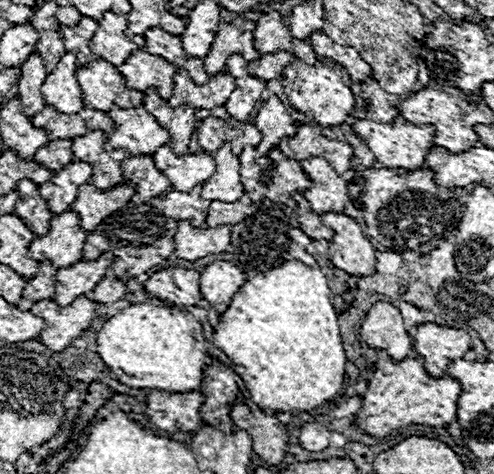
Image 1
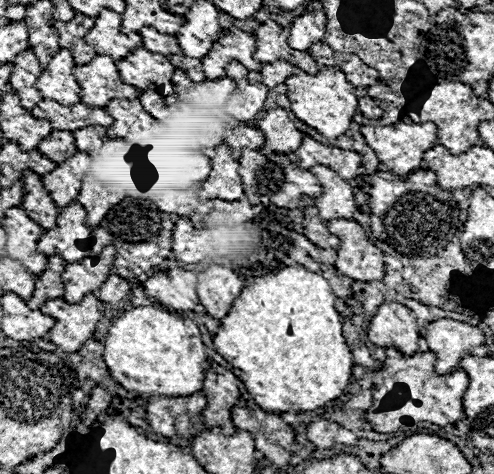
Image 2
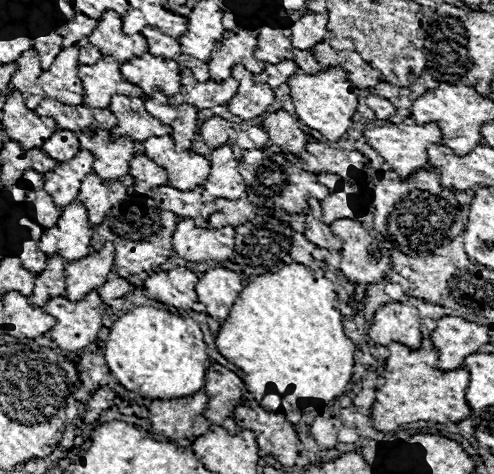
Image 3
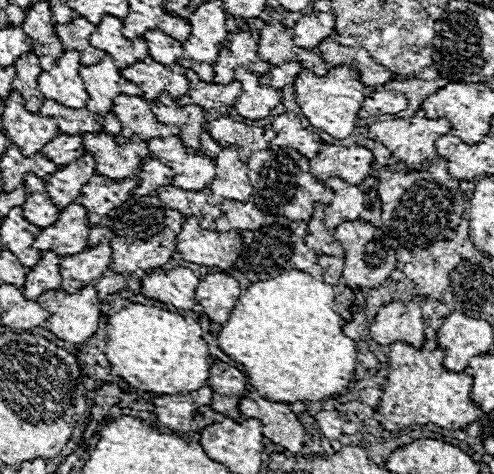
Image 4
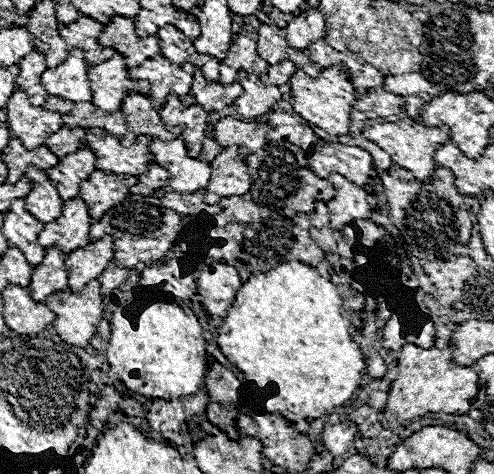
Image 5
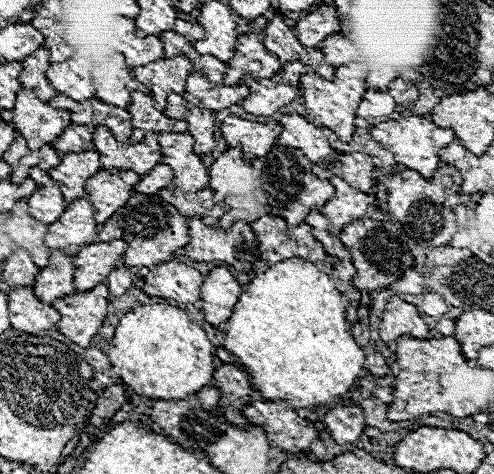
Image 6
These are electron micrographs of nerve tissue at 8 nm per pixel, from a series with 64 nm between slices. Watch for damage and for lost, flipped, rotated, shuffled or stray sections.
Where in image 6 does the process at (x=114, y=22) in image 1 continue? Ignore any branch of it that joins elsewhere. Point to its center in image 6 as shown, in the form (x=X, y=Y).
(x=121, y=35)

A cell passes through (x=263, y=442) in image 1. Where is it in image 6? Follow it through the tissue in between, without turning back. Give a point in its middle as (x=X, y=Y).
(x=284, y=428)

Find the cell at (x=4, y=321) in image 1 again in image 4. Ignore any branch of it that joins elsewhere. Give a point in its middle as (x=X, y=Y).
(x=17, y=311)

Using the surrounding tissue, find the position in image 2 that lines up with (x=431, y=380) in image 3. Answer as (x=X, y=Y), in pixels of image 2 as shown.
(x=431, y=380)

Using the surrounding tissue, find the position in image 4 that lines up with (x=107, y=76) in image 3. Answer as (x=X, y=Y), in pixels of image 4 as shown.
(x=105, y=79)

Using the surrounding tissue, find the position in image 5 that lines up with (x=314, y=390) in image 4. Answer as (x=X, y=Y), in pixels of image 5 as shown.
(x=317, y=405)

